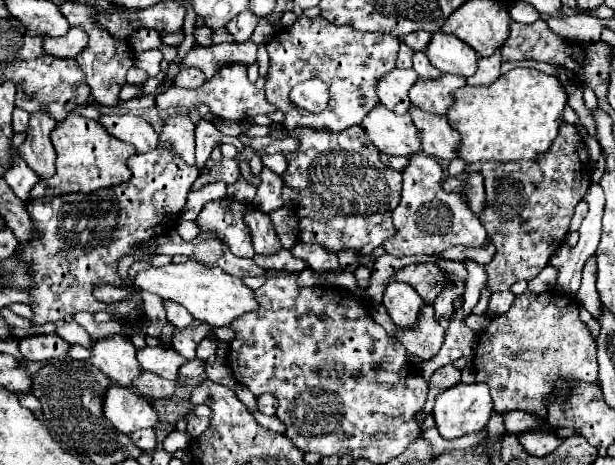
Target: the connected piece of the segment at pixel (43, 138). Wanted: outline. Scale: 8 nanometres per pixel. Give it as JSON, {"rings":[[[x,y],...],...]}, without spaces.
{"rings":[[[35,111],[29,115],[29,127],[25,131],[25,141],[17,149],[17,153],[27,161],[27,165],[43,179],[51,177],[55,169],[55,149],[51,145],[49,133],[57,121],[51,117],[51,113]]]}

